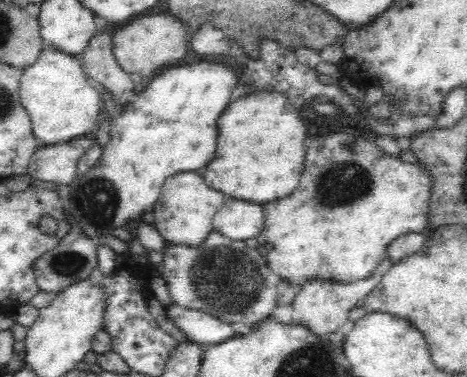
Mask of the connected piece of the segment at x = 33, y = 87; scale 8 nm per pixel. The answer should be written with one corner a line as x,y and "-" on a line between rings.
49,45
37,63
23,71
19,96
30,116
32,136
43,147
70,143
94,132
102,111
98,88
84,78
79,58
66,56

